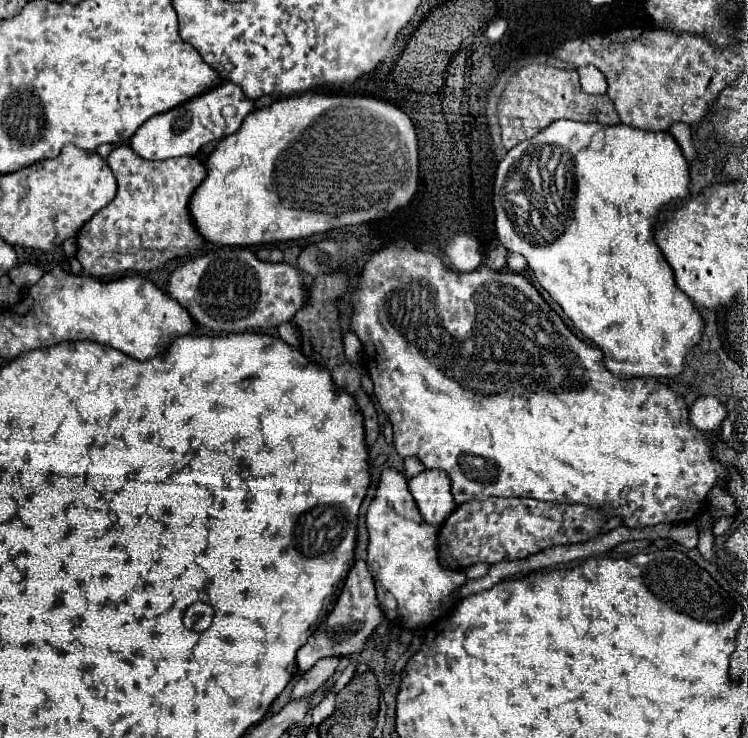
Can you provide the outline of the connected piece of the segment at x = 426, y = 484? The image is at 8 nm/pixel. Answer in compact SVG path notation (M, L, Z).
M423 471L409 479L409 491L427 523L441 525L455 509L451 483L445 471Z

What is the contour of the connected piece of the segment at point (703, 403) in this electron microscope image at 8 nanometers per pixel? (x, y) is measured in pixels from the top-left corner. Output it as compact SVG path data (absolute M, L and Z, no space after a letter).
M699 397L689 411L689 421L701 431L715 431L725 419L725 413L727 409L723 403L719 403L719 399Z

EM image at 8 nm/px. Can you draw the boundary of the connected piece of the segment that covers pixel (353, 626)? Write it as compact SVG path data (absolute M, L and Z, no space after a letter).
M355 561L355 565L351 567L343 591L329 615L329 619L325 621L325 625L297 651L297 665L301 671L307 671L315 665L317 659L321 657L329 657L329 655L351 655L363 649L367 637L375 631L375 627L381 623L383 613L379 609L379 601L375 595L375 585L373 585L373 577L367 569L365 561Z

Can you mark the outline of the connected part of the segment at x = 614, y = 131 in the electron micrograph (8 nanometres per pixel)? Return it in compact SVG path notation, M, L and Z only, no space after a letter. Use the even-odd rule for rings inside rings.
M557 119L549 127L545 127L539 135L525 139L523 143L517 143L513 149L507 151L507 155L499 161L495 179L493 179L493 211L495 211L495 231L497 239L513 253L521 253L527 259L529 269L535 273L539 285L551 295L551 299L563 309L563 313L573 321L575 329L579 329L585 337L589 337L599 349L605 353L605 363L615 375L625 377L669 377L679 375L683 371L683 357L691 345L695 345L701 337L701 317L693 309L691 299L675 285L673 269L663 257L661 249L655 243L655 227L659 223L661 213L675 211L675 207L685 205L691 197L689 193L689 161L683 157L681 147L677 145L675 137L669 131L639 131L637 127L627 127L623 123L617 123L615 127L607 127L601 123L579 123L571 119ZM541 165L545 165L545 171L551 171L551 193L543 193L541 189L541 175L539 181L533 183L533 179L527 175L529 171L541 171ZM509 177L519 177L521 187L517 193L507 193L505 183Z

